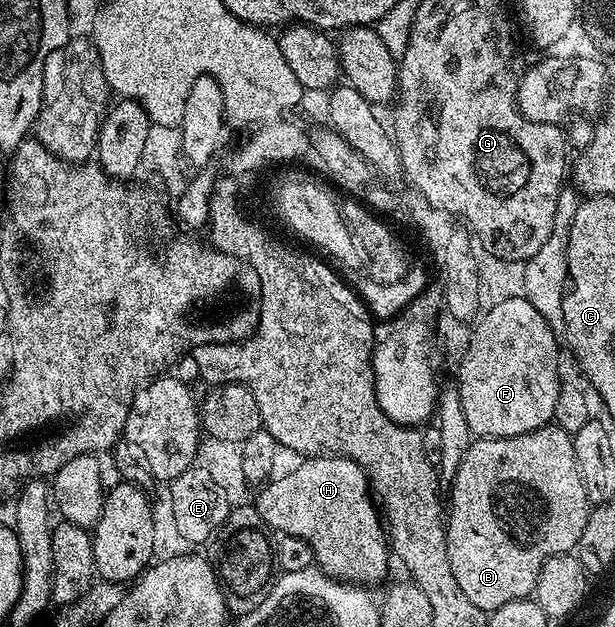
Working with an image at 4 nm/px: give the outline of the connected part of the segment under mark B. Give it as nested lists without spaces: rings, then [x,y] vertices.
[[[549,423],[542,426],[541,429],[535,429],[530,431],[526,435],[514,435],[513,437],[481,437],[473,440],[472,444],[468,446],[466,455],[462,455],[462,463],[458,463],[458,471],[456,477],[450,483],[450,489],[452,489],[452,505],[450,501],[450,508],[446,513],[446,528],[448,530],[448,554],[450,555],[450,571],[454,571],[454,579],[458,579],[458,587],[462,587],[462,595],[466,595],[466,599],[470,599],[470,603],[474,603],[474,607],[485,611],[491,611],[502,607],[502,603],[514,603],[515,601],[522,601],[531,598],[536,591],[536,584],[538,583],[538,571],[542,571],[542,563],[546,563],[546,559],[550,559],[554,555],[559,553],[573,552],[579,546],[582,539],[582,531],[586,527],[588,522],[588,514],[590,512],[590,502],[586,495],[586,487],[582,483],[582,475],[580,474],[580,468],[578,467],[578,459],[574,455],[574,443],[572,442],[572,434],[562,431],[556,424]]]

